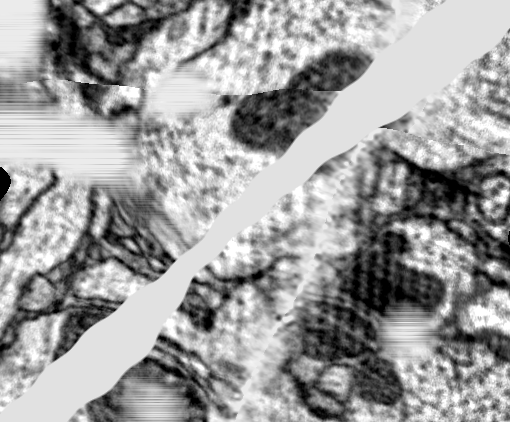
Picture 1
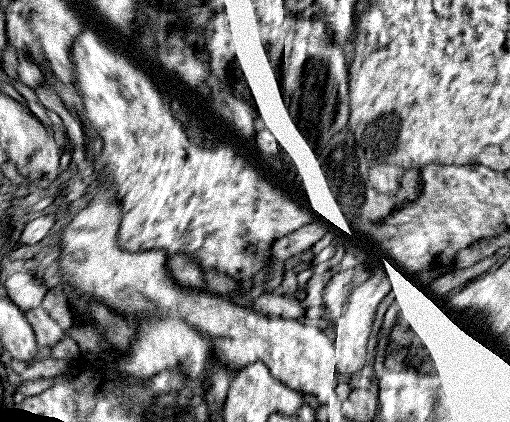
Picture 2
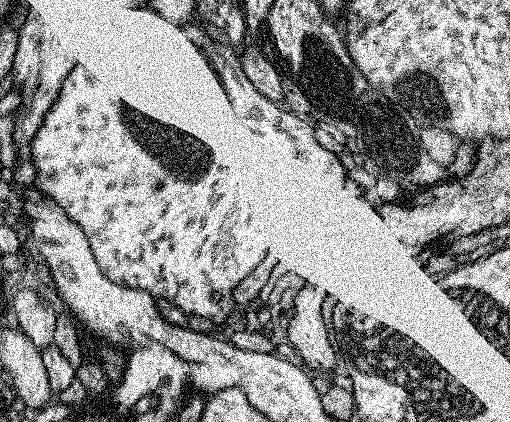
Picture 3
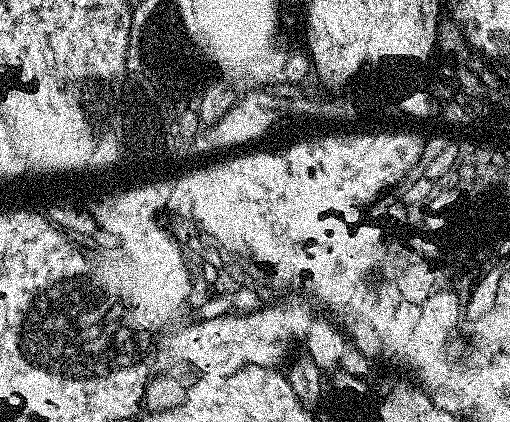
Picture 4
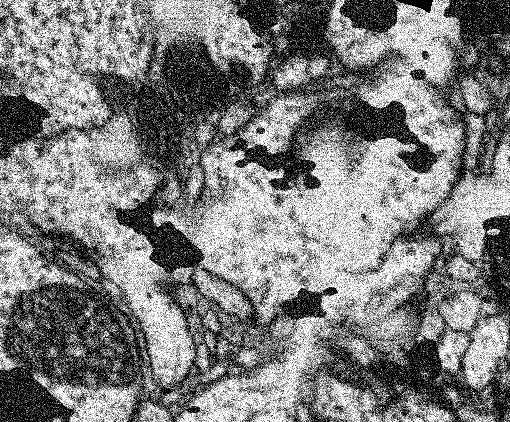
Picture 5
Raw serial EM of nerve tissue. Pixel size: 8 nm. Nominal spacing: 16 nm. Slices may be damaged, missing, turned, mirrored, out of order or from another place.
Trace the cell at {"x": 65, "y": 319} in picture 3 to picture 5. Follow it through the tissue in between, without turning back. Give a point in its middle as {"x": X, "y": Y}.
{"x": 432, "y": 327}

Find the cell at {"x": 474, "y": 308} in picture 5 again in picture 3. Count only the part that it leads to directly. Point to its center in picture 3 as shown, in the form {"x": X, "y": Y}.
{"x": 36, "y": 318}

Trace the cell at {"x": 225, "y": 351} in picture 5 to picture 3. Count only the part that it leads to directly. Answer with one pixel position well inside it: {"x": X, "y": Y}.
{"x": 253, "y": 326}

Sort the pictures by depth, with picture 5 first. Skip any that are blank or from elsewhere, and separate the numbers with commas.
5, 4, 1, 2, 3

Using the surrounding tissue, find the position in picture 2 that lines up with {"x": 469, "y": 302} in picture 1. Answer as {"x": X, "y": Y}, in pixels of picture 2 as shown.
{"x": 328, "y": 28}

